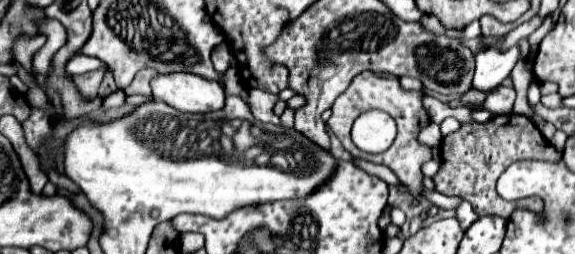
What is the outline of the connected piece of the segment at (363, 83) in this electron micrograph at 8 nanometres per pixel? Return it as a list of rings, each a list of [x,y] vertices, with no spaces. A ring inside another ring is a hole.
[[[363,71],[335,99],[331,111],[333,113],[331,113],[331,119],[327,121],[327,125],[333,129],[333,133],[337,135],[337,139],[343,143],[343,147],[353,157],[361,157],[361,159],[367,159],[371,163],[383,163],[383,165],[387,165],[399,177],[399,181],[409,189],[409,193],[417,201],[423,199],[423,173],[421,173],[421,165],[427,163],[427,161],[431,161],[431,157],[433,157],[431,147],[427,147],[421,141],[417,141],[419,131],[429,125],[429,115],[427,115],[427,109],[423,107],[423,91],[407,91],[407,89],[401,87],[399,79],[387,79],[383,75],[375,75],[375,73]],[[371,109],[379,109],[379,111],[389,113],[395,119],[395,123],[397,123],[397,139],[393,141],[393,145],[385,153],[379,153],[379,155],[363,153],[361,149],[355,147],[355,143],[351,139],[351,125],[353,125],[353,121],[361,113],[371,111]]]

